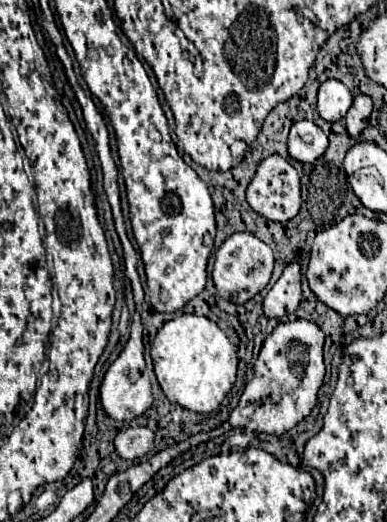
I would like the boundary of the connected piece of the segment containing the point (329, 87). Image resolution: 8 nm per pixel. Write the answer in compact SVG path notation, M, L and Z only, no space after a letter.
M327 80L319 88L319 98L317 98L317 112L321 114L323 120L327 122L337 122L341 120L347 110L353 104L353 94L345 84L339 80Z

